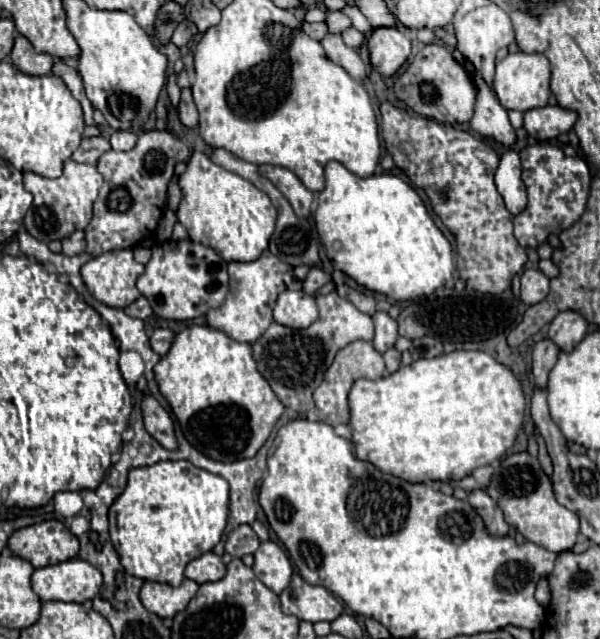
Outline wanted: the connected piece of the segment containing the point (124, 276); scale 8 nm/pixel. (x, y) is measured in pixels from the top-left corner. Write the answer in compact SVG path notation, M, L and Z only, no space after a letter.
M112 250L108 254L100 254L96 258L92 258L90 262L86 262L82 266L82 278L84 278L84 284L86 288L90 290L90 294L106 304L106 306L112 306L112 308L126 308L130 306L132 302L136 302L142 294L136 290L136 278L144 272L144 266L138 264L132 256L132 250Z

